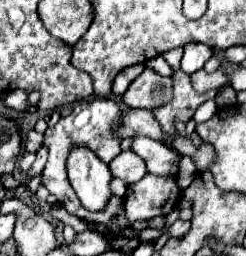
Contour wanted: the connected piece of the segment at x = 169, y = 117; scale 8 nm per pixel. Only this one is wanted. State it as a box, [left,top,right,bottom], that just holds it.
[151,49,219,147]

